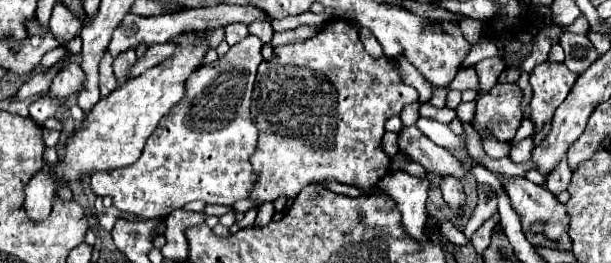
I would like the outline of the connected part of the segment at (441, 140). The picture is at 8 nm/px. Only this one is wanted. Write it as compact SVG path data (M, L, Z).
M420 117L420 119L416 121L416 127L418 127L430 141L434 141L436 145L458 153L460 159L470 159L470 155L468 155L468 135L466 135L466 133L464 133L462 137L458 137L456 133L452 133L452 131L448 129L448 125L438 123L438 121L434 121L434 119L428 119L428 117Z

